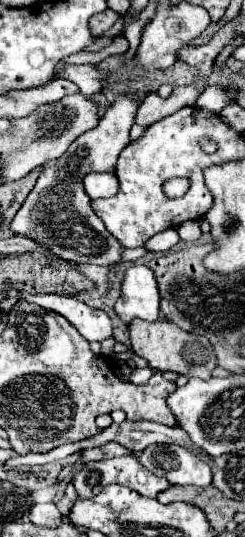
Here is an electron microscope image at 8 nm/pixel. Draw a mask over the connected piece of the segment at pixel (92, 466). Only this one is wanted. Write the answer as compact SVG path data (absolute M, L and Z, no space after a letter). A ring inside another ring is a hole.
M136 455L86 463L76 473L72 483L78 495L86 499L98 495L110 483L128 485L130 489L138 491L144 497L156 497L158 493L172 487L166 479L158 479L154 473L146 471L146 467L140 465L140 459Z

